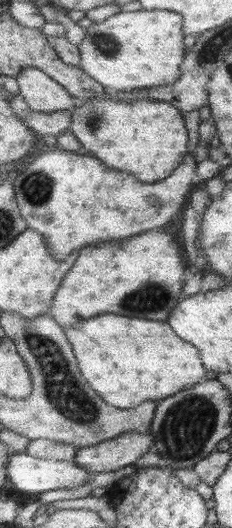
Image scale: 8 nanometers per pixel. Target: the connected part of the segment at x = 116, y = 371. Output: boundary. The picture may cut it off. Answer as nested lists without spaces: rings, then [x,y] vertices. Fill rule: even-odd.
[[[101,314],[65,331],[78,351],[82,375],[109,404],[120,409],[132,409],[148,400],[160,402],[203,382],[208,375],[200,351],[176,335],[167,322]]]

